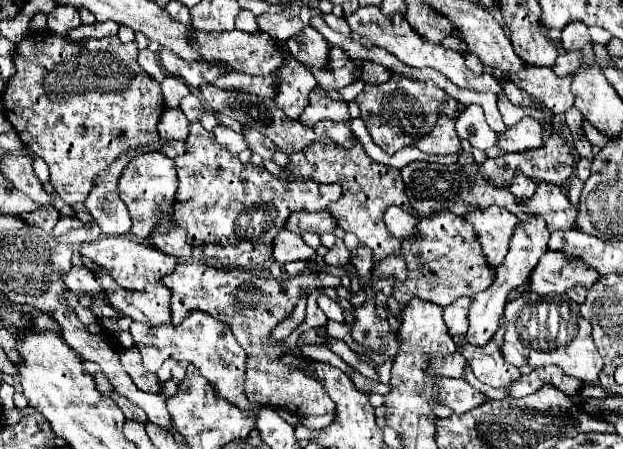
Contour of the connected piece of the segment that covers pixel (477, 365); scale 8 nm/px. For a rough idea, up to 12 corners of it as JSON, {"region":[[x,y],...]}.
{"region":[[506,318],[484,346],[456,336],[474,376],[494,388],[506,388],[520,370],[502,356]]}

